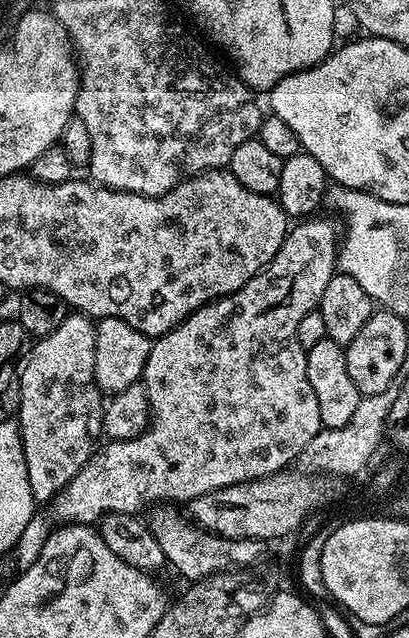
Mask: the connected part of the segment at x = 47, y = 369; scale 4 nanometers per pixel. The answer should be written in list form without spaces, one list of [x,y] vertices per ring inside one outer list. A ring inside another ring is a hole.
[[[78,310],[72,311],[65,318],[65,322],[61,322],[61,326],[53,330],[53,334],[38,337],[27,356],[27,361],[26,356],[22,361],[24,364],[23,373],[19,376],[19,392],[23,395],[23,405],[19,408],[17,423],[19,432],[23,435],[25,466],[36,501],[54,501],[67,487],[68,482],[95,455],[95,439],[104,431],[105,396],[95,382],[96,327],[96,321],[92,317]]]

